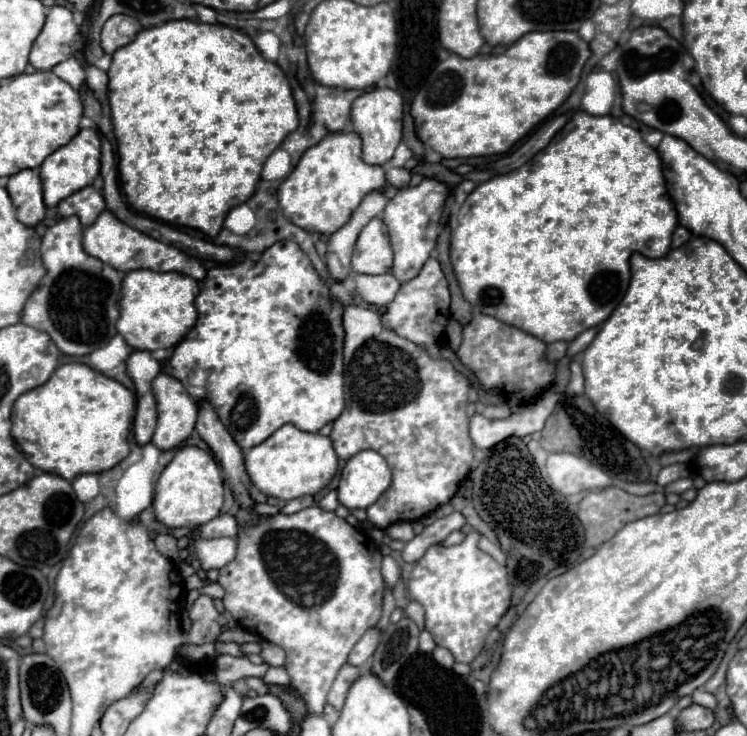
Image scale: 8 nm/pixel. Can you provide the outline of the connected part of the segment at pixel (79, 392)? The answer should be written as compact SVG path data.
M70 362L54 370L50 380L26 394L22 394L12 408L12 438L20 444L22 452L28 456L30 464L72 480L76 474L104 472L116 466L128 456L128 428L136 410L134 394L120 382L102 376L86 364Z

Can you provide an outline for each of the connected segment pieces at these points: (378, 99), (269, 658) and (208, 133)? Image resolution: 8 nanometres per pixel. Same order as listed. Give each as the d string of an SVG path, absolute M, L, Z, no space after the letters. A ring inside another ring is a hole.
M374 88L364 92L352 102L352 126L354 132L362 138L362 160L368 164L386 164L398 142L402 140L402 98L396 90L390 88Z
M270 642L262 644L262 654L260 656L270 666L284 666L286 664L286 654L282 652L282 648L278 648L276 644L270 644Z
M170 20L166 24L142 30L130 44L118 48L118 52L112 54L112 66L108 70L108 102L110 102L113 132L117 142L117 154L120 156L120 164L118 164L120 184L122 184L122 192L124 192L128 204L134 210L138 210L150 218L162 220L172 226L180 224L180 226L196 228L196 230L208 234L210 238L218 236L226 214L234 206L246 202L254 194L266 158L282 144L282 140L292 130L298 128L298 112L296 112L296 104L294 104L286 74L280 70L280 66L266 60L258 52L258 48L254 46L254 42L248 34L244 34L240 30L232 30L230 26L224 26L224 24L202 24L202 22L194 22L194 20Z

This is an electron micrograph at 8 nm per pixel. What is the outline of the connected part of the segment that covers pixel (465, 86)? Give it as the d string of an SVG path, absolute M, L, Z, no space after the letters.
M528 32L502 54L478 54L474 58L450 54L428 74L424 86L418 90L412 102L410 114L414 118L416 136L442 158L506 154L534 126L560 108L560 104L578 84L588 58L590 48L576 32Z

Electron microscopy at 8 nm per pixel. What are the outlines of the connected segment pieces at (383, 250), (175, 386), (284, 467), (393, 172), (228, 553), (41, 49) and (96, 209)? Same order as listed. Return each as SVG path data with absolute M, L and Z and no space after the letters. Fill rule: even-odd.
M372 218L358 236L352 270L358 274L384 274L392 268L392 248L380 218Z
M160 372L152 384L158 404L158 426L152 444L160 450L172 450L182 444L194 430L198 408L180 380Z
M284 424L268 440L246 452L244 466L250 482L262 494L288 502L300 496L316 496L322 492L338 470L338 456L328 436L302 432L294 424Z
M390 168L386 172L386 182L396 188L404 188L410 182L410 172L406 168Z
M194 538L194 552L202 566L202 570L222 568L236 556L236 544L234 538Z
M52 6L46 24L32 44L30 64L36 70L52 70L56 64L72 56L72 40L78 36L78 26L66 6Z
M86 186L58 204L58 212L62 216L78 216L82 226L90 226L104 210L104 198L94 186Z

